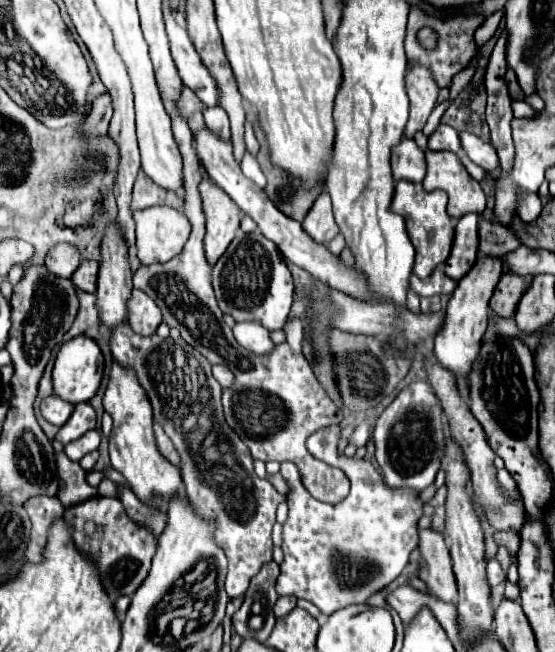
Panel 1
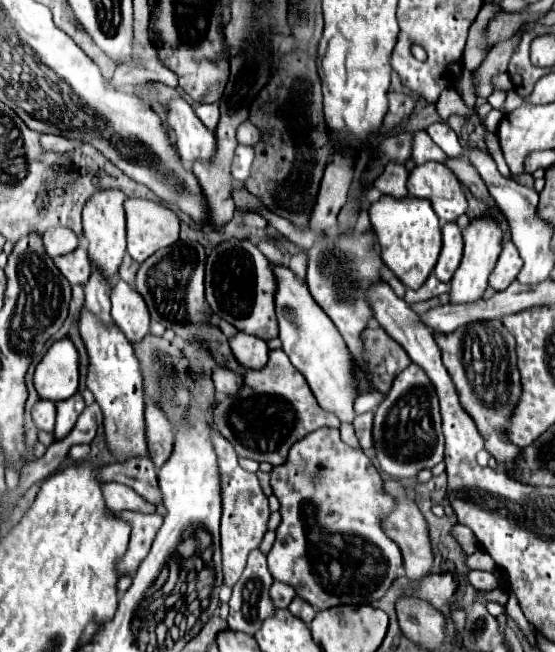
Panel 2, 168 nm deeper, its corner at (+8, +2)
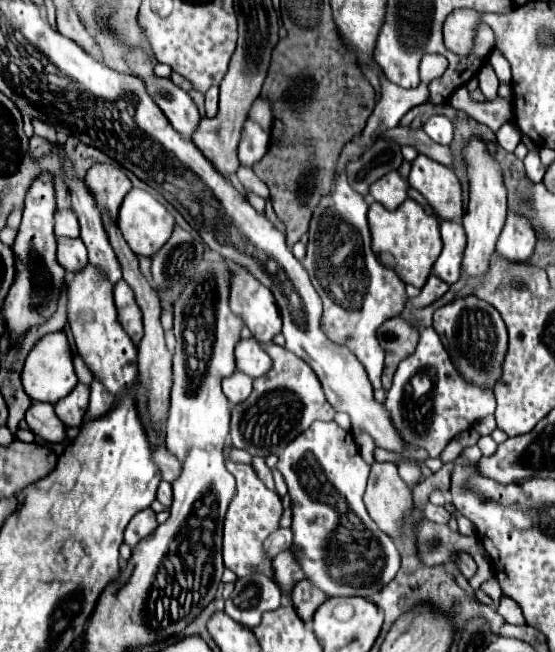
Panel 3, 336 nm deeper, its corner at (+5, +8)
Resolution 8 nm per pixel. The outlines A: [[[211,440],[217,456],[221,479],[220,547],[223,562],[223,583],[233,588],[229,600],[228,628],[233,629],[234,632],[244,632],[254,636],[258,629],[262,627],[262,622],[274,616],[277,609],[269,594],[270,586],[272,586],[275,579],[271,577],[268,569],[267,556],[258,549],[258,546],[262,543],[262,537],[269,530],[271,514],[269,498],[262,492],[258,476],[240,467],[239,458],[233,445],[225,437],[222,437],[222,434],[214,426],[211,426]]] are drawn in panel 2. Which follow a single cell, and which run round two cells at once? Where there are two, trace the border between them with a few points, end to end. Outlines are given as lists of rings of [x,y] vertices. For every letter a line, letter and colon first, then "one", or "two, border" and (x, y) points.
A: two, border (257, 548), (246, 558), (245, 567), (233, 587)

